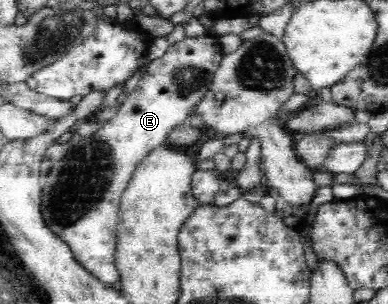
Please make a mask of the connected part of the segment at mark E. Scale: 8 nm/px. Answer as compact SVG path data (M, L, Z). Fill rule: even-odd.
M210 34L172 42L160 58L149 63L124 102L117 103L114 116L92 136L81 137L59 162L53 162L43 187L42 213L46 223L70 243L76 259L106 285L121 280L114 256L122 191L138 160L150 148L166 144L170 132L196 112L202 98L210 92L222 55L218 38Z

